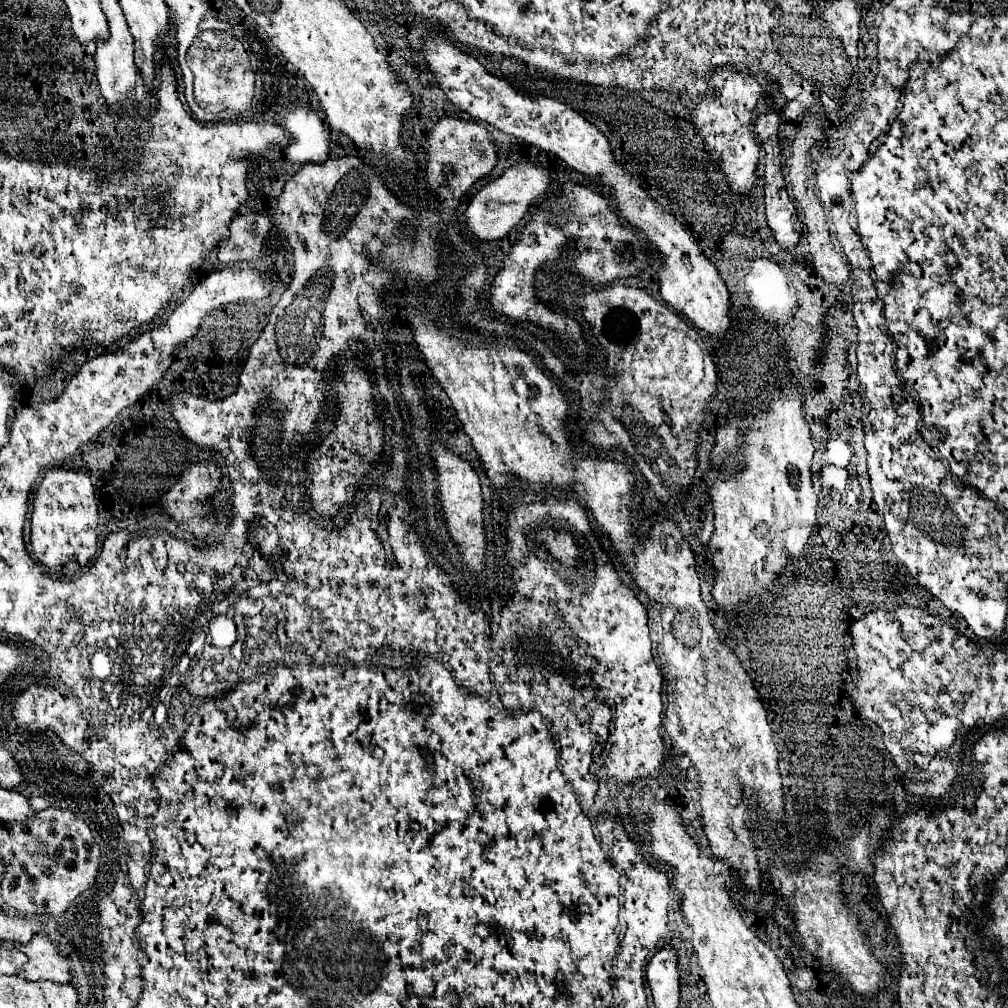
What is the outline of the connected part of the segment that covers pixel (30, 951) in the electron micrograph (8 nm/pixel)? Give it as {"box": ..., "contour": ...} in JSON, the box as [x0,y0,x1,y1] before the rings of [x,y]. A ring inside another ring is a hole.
{"box":[15,935,71,983],"contour":[[[35,935],[35,939],[27,947],[15,947],[23,951],[29,961],[23,967],[23,977],[27,981],[49,979],[55,983],[71,983],[71,961],[61,955],[61,949],[51,943],[47,935]]]}

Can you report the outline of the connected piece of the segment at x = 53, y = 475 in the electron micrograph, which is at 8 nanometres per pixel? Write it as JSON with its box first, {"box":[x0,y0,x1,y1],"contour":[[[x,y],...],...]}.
{"box":[31,469,98,573],"contour":[[[65,469],[49,471],[33,497],[31,547],[35,559],[55,573],[63,573],[63,565],[71,559],[87,565],[97,553],[98,504],[89,475]]]}

